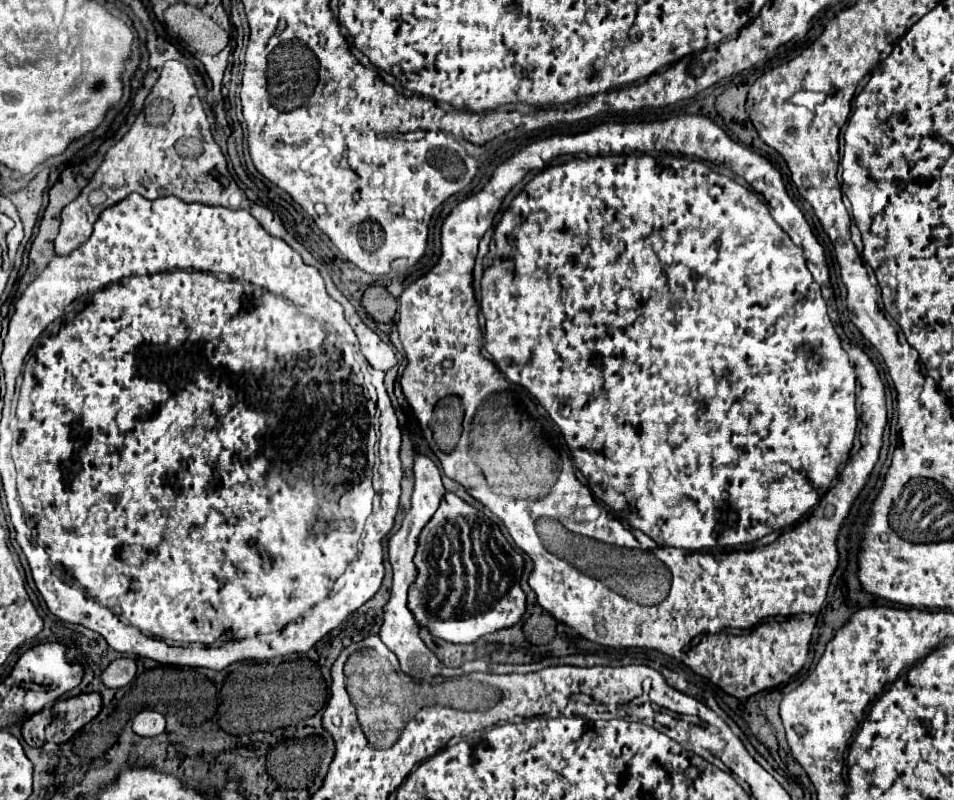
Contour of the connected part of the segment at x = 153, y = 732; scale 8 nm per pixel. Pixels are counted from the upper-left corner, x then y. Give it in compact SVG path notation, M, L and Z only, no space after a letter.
M141 710L133 718L133 732L143 737L154 737L165 732L166 719L155 710Z

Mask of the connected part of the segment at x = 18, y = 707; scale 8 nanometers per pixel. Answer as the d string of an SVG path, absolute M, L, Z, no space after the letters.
M59 642L37 644L29 648L25 654L21 654L11 676L5 680L5 688L9 690L7 694L13 698L1 704L1 712L7 714L7 710L11 708L13 712L9 712L9 718L13 718L17 712L37 712L43 706L55 702L61 694L73 690L81 682L81 678L83 678L83 666L67 660L67 646Z

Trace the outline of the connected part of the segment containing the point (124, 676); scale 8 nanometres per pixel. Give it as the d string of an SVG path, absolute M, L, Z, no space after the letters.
M119 658L119 660L113 660L111 666L103 672L103 682L109 688L119 688L129 684L135 678L135 672L137 672L137 666L133 658Z

